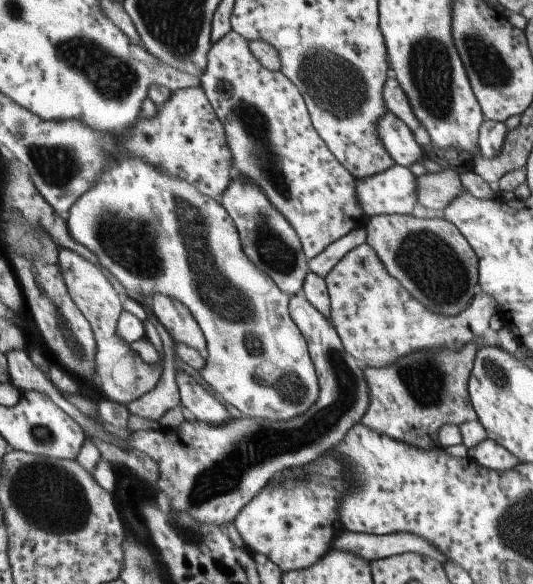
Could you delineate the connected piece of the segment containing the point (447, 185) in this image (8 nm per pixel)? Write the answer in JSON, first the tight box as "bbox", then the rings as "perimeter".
{"bbox":[418,170,466,212],"perimeter":[[[442,170],[418,176],[418,201],[424,207],[443,212],[460,193],[466,193],[466,187],[456,171]]]}

